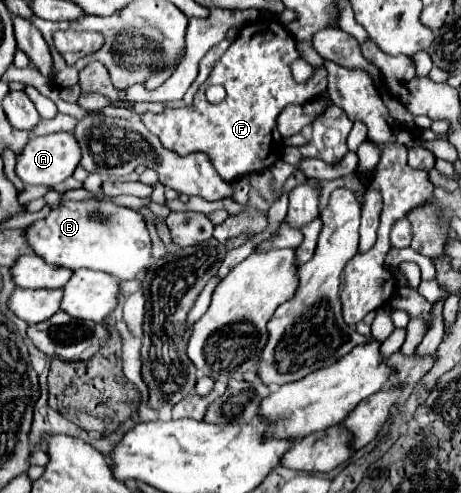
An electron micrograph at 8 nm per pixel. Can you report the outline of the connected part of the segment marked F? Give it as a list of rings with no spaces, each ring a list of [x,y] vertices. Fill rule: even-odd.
[[[278,19],[250,23],[216,61],[210,77],[194,95],[192,105],[182,109],[166,109],[160,115],[146,111],[140,121],[148,127],[148,131],[158,135],[166,149],[172,149],[180,155],[188,155],[192,151],[208,153],[218,174],[228,181],[270,169],[278,159],[282,159],[284,151],[284,143],[276,129],[278,113],[286,105],[304,105],[326,91],[328,73],[324,67],[314,67],[314,73],[306,83],[294,81],[290,65],[296,59],[300,59],[296,41]],[[212,83],[222,83],[228,93],[220,105],[210,105],[204,97],[204,91]]]

